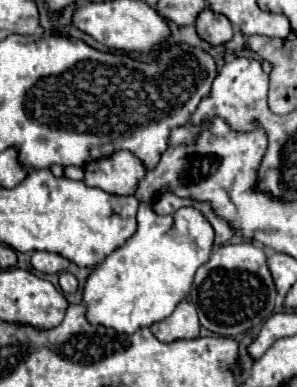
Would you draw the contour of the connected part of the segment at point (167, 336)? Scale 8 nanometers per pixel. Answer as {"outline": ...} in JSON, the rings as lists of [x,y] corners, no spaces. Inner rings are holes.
{"outline":[[[183,300],[175,312],[151,326],[151,332],[161,340],[161,342],[173,342],[173,340],[193,340],[199,336],[199,320],[195,306]]]}

